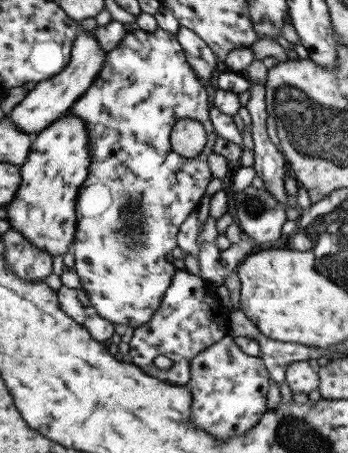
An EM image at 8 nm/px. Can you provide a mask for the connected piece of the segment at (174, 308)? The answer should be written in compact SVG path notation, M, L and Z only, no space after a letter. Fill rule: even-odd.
M177 269L170 287L166 290L160 306L152 318L142 326L134 328L128 360L144 374L166 380L171 384L185 386L190 380L190 360L205 348L211 347L227 335L227 311L216 297L215 286L208 284L200 276L190 274L186 269ZM156 356L166 356L172 360L170 369L160 369L154 365Z

